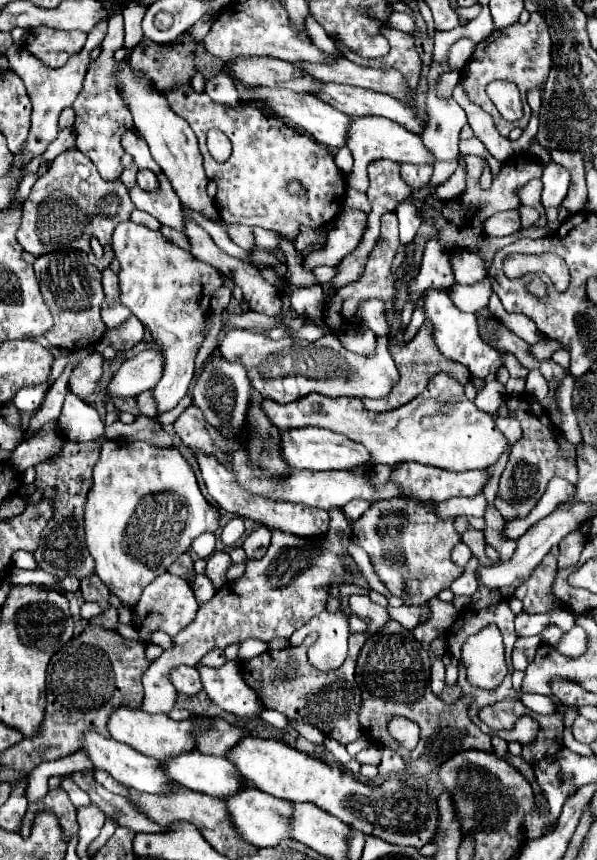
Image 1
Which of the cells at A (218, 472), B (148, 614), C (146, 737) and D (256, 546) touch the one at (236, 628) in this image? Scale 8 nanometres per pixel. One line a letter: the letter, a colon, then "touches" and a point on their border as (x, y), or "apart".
A: touches (302, 535)
B: touches (190, 623)
C: touches (152, 712)
D: touches (267, 548)

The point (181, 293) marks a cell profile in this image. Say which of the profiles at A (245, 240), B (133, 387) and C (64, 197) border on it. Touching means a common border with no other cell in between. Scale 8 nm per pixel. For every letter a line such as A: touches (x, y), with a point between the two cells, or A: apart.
A: apart
B: touches (162, 367)
C: touches (112, 236)

